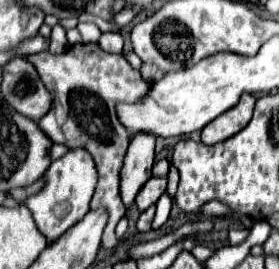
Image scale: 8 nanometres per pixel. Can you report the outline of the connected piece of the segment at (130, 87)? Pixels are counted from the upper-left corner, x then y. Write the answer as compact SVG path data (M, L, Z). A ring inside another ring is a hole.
M76 44L58 56L40 52L28 56L28 60L32 60L32 64L38 68L38 74L52 96L52 108L38 120L42 132L52 142L72 142L72 148L88 148L98 164L100 180L92 196L90 210L106 208L108 224L102 234L102 246L114 248L118 242L114 228L126 212L120 196L120 170L130 146L130 132L118 120L116 106L120 102L140 102L148 94L150 84L128 64L124 54L108 54L98 44Z

